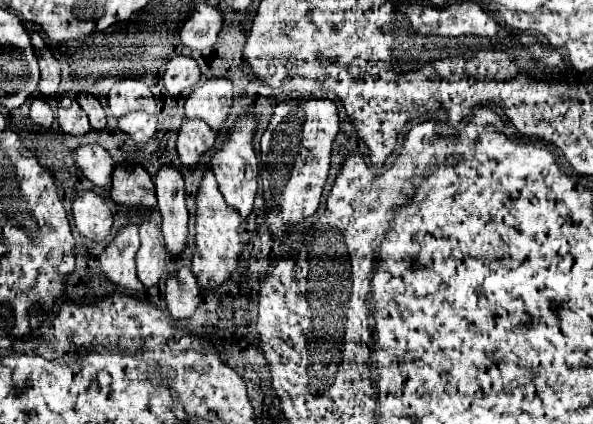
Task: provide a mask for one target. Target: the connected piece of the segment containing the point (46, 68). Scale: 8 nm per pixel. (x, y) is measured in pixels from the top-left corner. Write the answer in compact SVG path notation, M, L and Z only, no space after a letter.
M48 53L46 57L40 57L40 85L38 91L42 93L42 97L46 99L54 99L58 97L58 85L60 85L60 65L54 59L52 53Z

